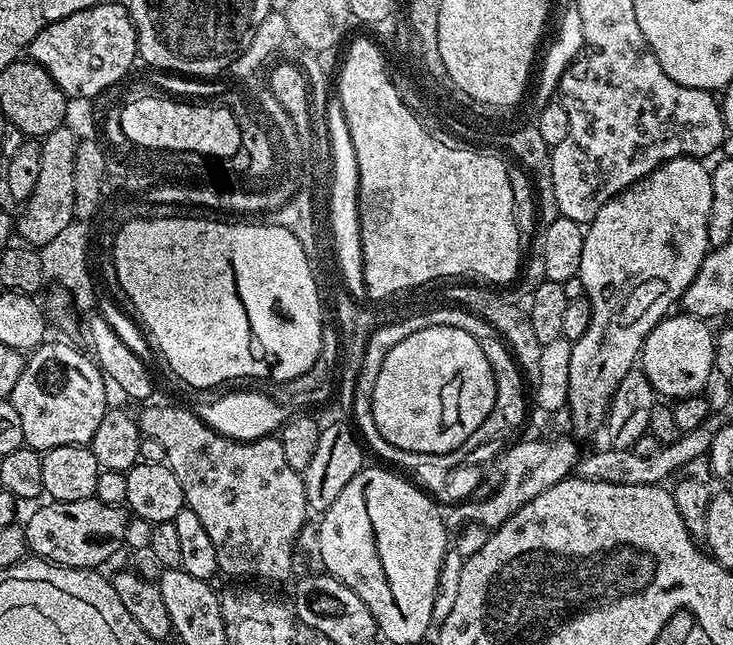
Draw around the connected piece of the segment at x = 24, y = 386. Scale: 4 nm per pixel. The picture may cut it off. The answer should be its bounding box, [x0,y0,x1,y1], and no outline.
[11,342,110,450]

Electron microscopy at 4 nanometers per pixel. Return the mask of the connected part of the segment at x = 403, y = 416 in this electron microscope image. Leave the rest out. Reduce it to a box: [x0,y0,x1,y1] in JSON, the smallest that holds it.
[372,326,496,454]

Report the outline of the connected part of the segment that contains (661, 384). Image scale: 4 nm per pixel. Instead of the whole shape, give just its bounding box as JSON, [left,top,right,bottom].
[639,314,716,402]

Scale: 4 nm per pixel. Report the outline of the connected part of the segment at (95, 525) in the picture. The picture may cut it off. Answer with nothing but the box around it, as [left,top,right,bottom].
[24,498,130,569]

